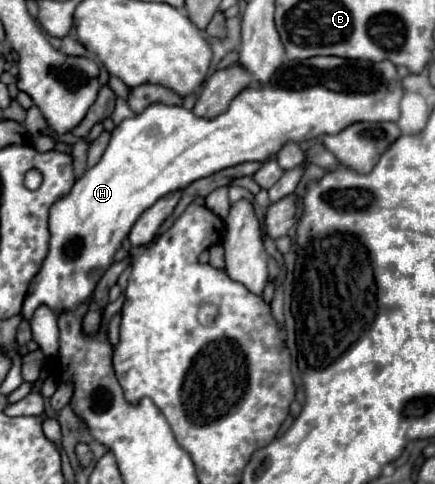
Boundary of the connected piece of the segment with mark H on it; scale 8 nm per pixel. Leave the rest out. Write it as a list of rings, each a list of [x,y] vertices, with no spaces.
[[[310,57],[306,61],[282,63],[266,85],[246,87],[230,101],[228,109],[216,117],[198,117],[194,111],[180,105],[150,105],[140,115],[124,119],[110,133],[102,159],[74,183],[66,197],[52,205],[50,251],[40,273],[30,283],[22,305],[22,317],[30,319],[38,305],[48,305],[54,311],[68,311],[84,303],[94,293],[104,271],[110,267],[114,253],[128,237],[130,227],[164,195],[246,161],[268,161],[278,153],[278,149],[282,149],[282,145],[288,143],[304,143],[320,139],[322,135],[334,135],[360,121],[396,121],[400,115],[402,95],[402,83],[398,81],[396,67],[390,61],[368,63],[340,57]]]

